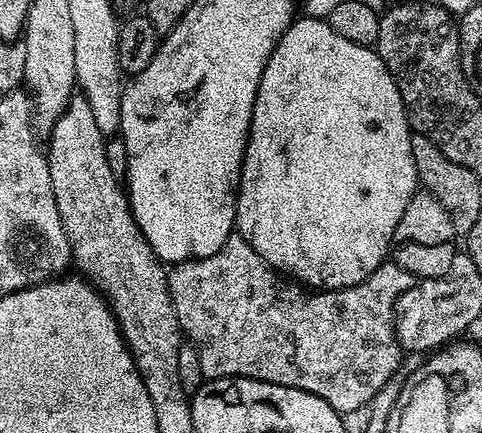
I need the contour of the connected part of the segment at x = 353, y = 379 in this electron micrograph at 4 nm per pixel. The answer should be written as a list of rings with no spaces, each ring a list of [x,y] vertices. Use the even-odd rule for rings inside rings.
[[[236,234],[229,236],[227,242],[213,256],[208,256],[202,260],[186,260],[183,264],[178,264],[168,273],[169,289],[171,290],[171,302],[175,306],[175,314],[179,318],[179,326],[182,333],[196,346],[201,354],[201,365],[206,380],[218,380],[224,376],[242,376],[252,380],[262,380],[271,382],[279,386],[291,386],[299,390],[307,390],[319,398],[323,398],[333,409],[339,413],[359,410],[372,405],[372,400],[381,392],[381,387],[392,378],[397,372],[397,367],[401,364],[403,349],[397,340],[397,331],[393,325],[393,311],[397,305],[397,300],[415,283],[415,278],[403,266],[386,262],[377,267],[369,277],[363,282],[359,282],[350,288],[339,288],[336,290],[313,290],[306,291],[298,281],[286,278],[276,268],[270,266],[267,261],[246,242],[242,236]]]

